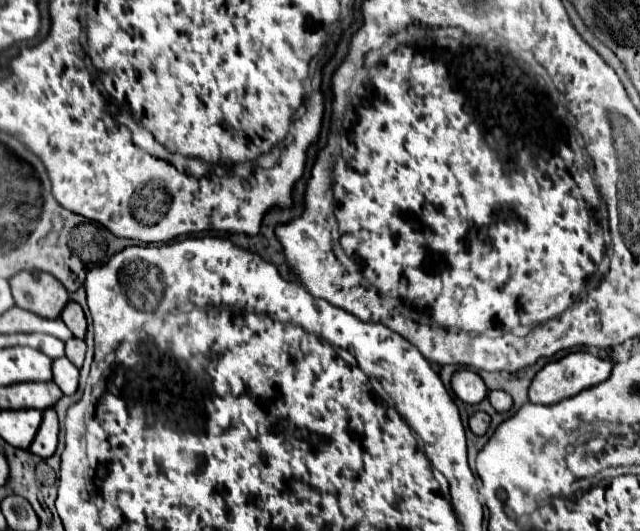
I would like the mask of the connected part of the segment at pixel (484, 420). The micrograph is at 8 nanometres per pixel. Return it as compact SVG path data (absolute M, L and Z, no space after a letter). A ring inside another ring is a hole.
M477 411L477 413L469 419L469 429L471 429L475 435L485 435L489 423L491 423L491 417L489 417L487 413L483 413L483 411Z

